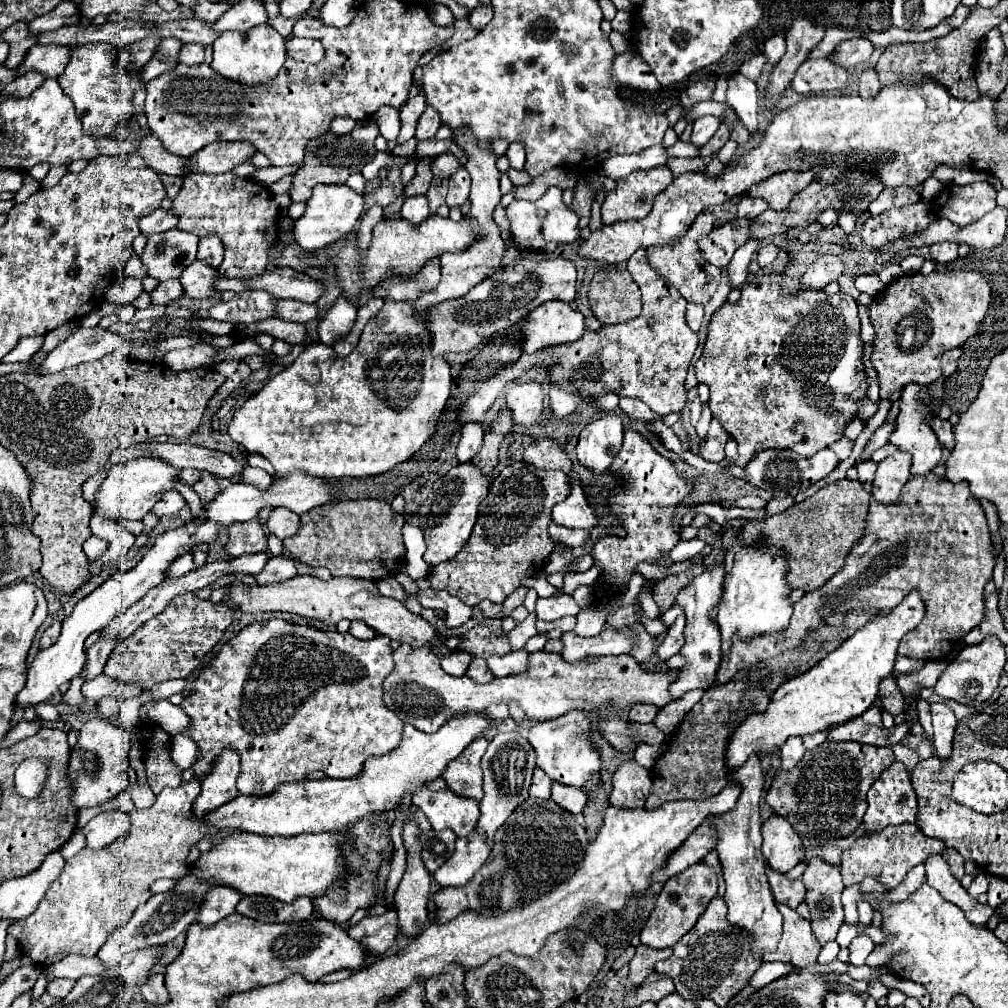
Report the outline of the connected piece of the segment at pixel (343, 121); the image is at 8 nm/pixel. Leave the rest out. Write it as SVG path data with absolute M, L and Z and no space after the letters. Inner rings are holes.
M335 118L331 122L331 126L329 126L329 132L333 132L333 134L349 134L353 130L353 126L355 126L355 122L349 120L349 118Z

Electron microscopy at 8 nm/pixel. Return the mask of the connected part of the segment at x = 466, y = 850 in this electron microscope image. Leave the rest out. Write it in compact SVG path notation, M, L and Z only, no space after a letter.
M475 828L469 836L455 840L453 856L433 874L439 886L465 886L489 858L491 846Z

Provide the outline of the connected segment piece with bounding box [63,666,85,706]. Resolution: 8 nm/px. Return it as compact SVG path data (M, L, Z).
M85 666L81 670L81 672L79 672L79 674L77 674L77 676L75 676L75 678L71 680L71 686L69 686L69 690L67 690L65 694L63 694L63 700L65 700L67 704L73 704L73 706L75 706L75 704L81 704L81 702L83 702L83 694L81 694L81 686L83 686L83 682L85 682L84 669Z

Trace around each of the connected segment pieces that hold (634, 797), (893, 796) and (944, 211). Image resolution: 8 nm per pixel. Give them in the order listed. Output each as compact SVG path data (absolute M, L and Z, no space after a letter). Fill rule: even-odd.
M627 760L613 774L613 792L609 804L619 808L641 808L649 796L649 790L649 770L639 766L635 760Z
M893 762L889 768L885 768L881 772L881 776L873 782L873 786L867 792L867 802L869 808L863 816L863 828L865 834L883 830L889 824L903 824L903 822L915 822L917 816L917 796L909 778L909 772L905 770L905 766L901 762Z
M987 182L967 186L951 186L949 200L939 208L941 218L949 218L957 226L969 226L997 206L997 190Z

